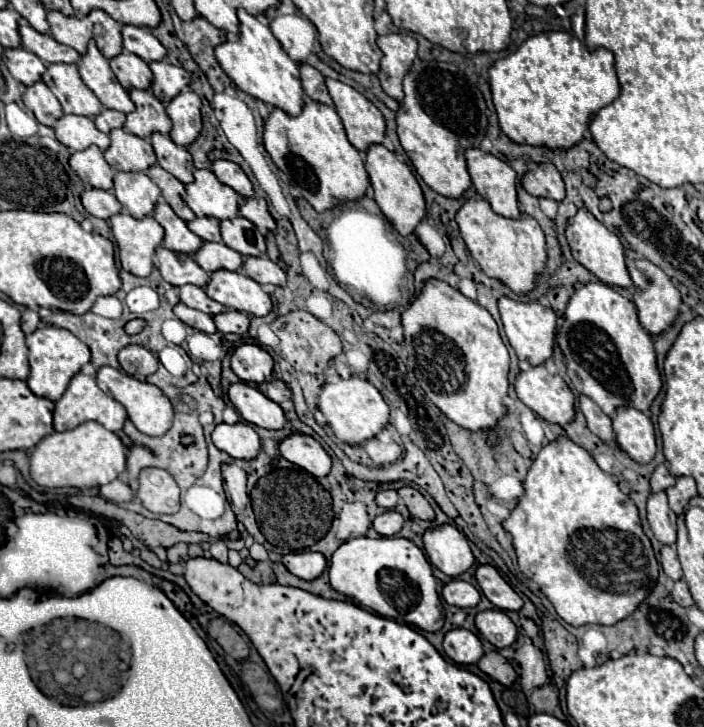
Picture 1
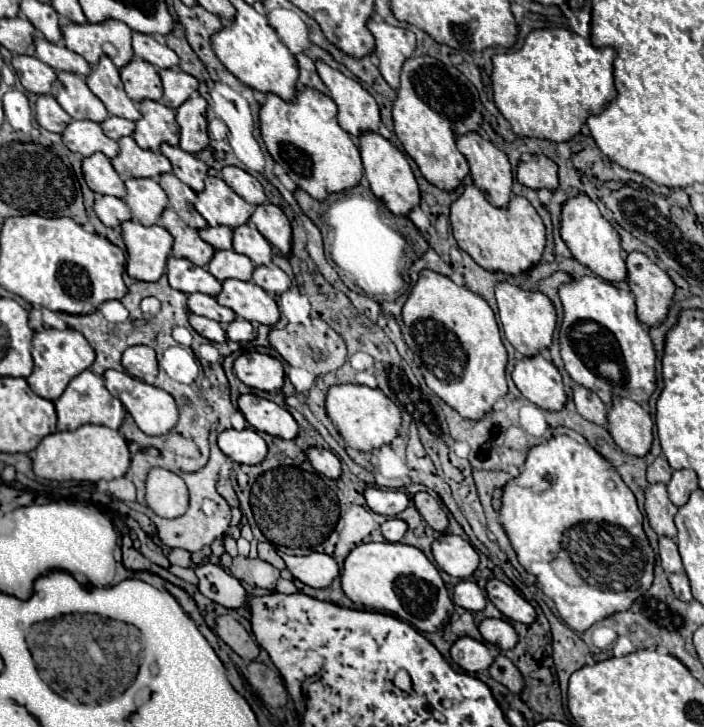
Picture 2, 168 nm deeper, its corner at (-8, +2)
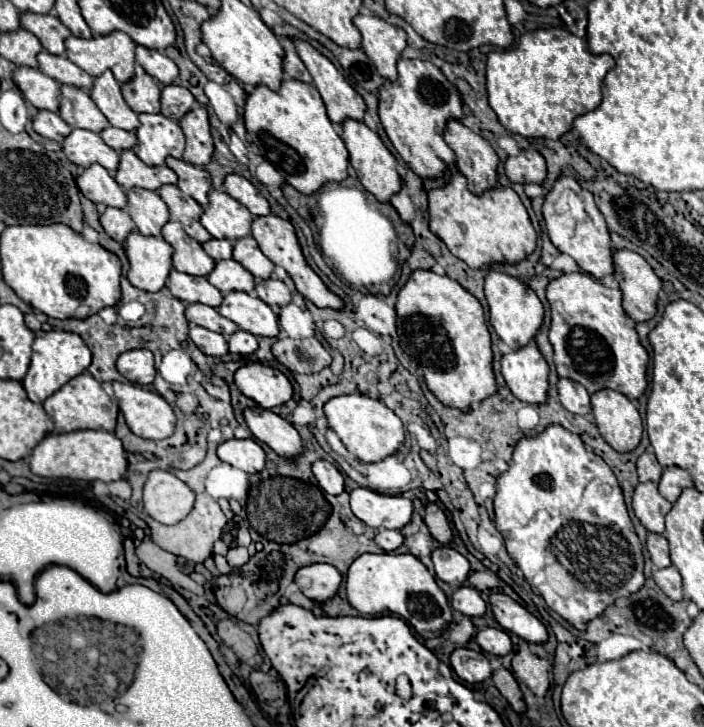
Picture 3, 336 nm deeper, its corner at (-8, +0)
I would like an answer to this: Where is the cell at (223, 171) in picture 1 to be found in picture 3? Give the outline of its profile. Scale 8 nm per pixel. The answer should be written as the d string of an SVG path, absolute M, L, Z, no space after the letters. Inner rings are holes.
M229 174L225 178L225 192L239 200L253 216L267 216L269 214L269 202L263 198L263 194L243 176Z

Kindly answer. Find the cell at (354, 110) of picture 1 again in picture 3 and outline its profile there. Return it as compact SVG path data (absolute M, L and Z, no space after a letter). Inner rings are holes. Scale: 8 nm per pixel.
M293 38L295 50L299 58L303 60L305 68L309 70L315 88L319 90L327 116L331 122L343 122L345 118L363 120L365 102L363 98L349 86L349 82L343 78L343 74L331 64L329 58L325 58L321 52L317 52L309 42Z

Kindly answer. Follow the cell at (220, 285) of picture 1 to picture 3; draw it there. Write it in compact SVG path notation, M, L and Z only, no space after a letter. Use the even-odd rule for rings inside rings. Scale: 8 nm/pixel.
M229 292L219 306L219 314L233 320L241 330L253 336L275 338L279 334L275 312L253 294Z

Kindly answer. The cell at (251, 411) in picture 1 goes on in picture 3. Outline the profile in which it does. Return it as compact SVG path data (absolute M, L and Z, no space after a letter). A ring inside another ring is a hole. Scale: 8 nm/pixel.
M259 406L247 408L243 416L253 436L277 454L283 454L283 458L297 458L301 454L303 446L299 432L281 416Z

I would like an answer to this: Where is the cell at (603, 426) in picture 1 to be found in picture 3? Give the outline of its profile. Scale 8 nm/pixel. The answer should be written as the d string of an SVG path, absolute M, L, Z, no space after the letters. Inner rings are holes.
M559 378L557 382L557 392L559 392L559 400L561 404L579 416L589 416L591 414L591 404L589 404L589 394L583 386L579 386L579 382L569 380L569 378Z

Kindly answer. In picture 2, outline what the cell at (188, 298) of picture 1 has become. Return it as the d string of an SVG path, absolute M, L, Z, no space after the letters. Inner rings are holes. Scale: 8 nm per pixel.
M193 292L193 294L189 294L187 304L193 314L207 316L211 320L219 320L219 324L229 324L231 320L235 320L235 312L231 312L231 308L223 308L213 296Z

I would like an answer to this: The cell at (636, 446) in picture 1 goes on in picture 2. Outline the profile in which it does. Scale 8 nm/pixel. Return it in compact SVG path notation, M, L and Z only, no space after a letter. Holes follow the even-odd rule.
M613 398L613 408L607 416L609 432L617 446L633 456L647 456L653 444L653 420L631 398Z

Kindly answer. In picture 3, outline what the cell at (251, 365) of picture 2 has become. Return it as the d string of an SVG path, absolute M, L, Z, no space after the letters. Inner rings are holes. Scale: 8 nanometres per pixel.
M247 362L241 366L235 372L235 384L247 398L265 410L281 406L293 396L293 384L289 378L281 370L261 362Z

